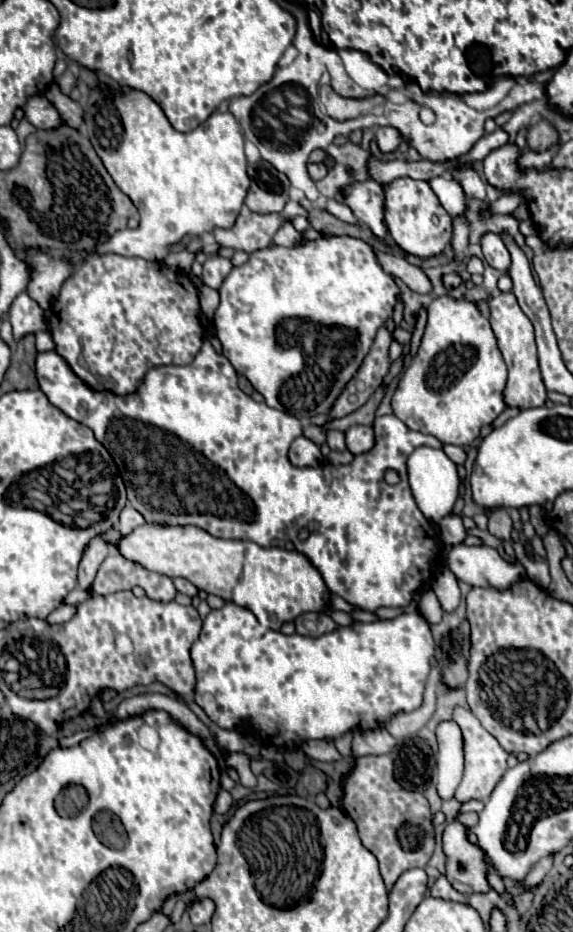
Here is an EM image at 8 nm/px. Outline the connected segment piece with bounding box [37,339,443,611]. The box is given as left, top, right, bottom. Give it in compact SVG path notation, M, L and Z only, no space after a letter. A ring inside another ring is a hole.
M205 339L201 351L197 353L195 361L189 365L159 365L153 367L145 373L139 389L135 393L129 393L125 397L109 393L109 391L95 391L89 389L89 385L85 385L85 381L81 381L73 369L69 369L69 365L65 365L65 359L57 353L57 351L45 351L37 355L37 379L41 385L41 391L49 397L49 401L61 409L67 417L83 423L85 427L89 427L97 441L101 441L101 445L105 445L105 449L111 453L121 479L125 481L125 489L127 489L127 499L129 503L145 517L147 523L155 523L155 525L195 525L205 529L207 533L211 533L213 537L223 537L223 539L247 539L253 541L261 547L269 547L269 543L273 539L283 539L283 541L291 541L295 545L295 549L305 555L309 559L309 563L321 573L327 589L339 597L343 597L347 603L351 603L353 607L361 609L361 611L375 611L379 607L405 607L411 603L413 593L417 593L419 589L423 589L433 575L437 573L439 567L439 557L441 557L441 543L439 543L439 535L435 525L423 517L423 513L417 509L411 489L409 489L409 481L407 481L407 457L411 455L411 451L415 451L421 445L433 447L433 449L443 449L443 443L437 441L431 435L423 435L419 431L409 429L401 419L397 419L395 415L383 415L383 417L375 417L373 421L373 433L375 433L375 445L369 453L361 453L355 455L355 459L349 465L329 465L325 463L321 469L317 467L293 467L289 463L287 451L289 445L295 437L303 435L301 431L301 423L297 417L281 413L279 409L271 409L265 403L257 403L253 401L249 395L245 395L239 385L237 385L237 371L233 373L233 365L229 363L227 357L219 355L213 345ZM385 469L395 469L401 477L401 481L397 485L389 485L383 477Z

